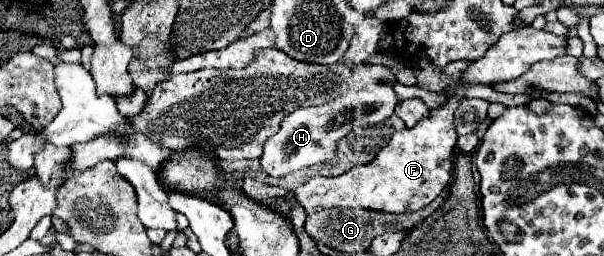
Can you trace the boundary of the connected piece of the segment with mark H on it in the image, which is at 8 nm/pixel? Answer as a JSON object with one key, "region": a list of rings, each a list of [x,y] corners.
{"region":[[[366,64],[358,66],[352,70],[352,86],[342,98],[326,102],[322,106],[298,108],[292,114],[288,114],[282,120],[280,130],[264,142],[264,154],[260,158],[262,170],[272,178],[280,180],[298,168],[328,162],[336,156],[338,140],[344,138],[352,128],[378,124],[390,118],[394,114],[398,98],[396,92],[392,90],[392,84],[384,82],[384,78],[388,80],[394,78],[394,74],[384,66],[366,66]]]}

